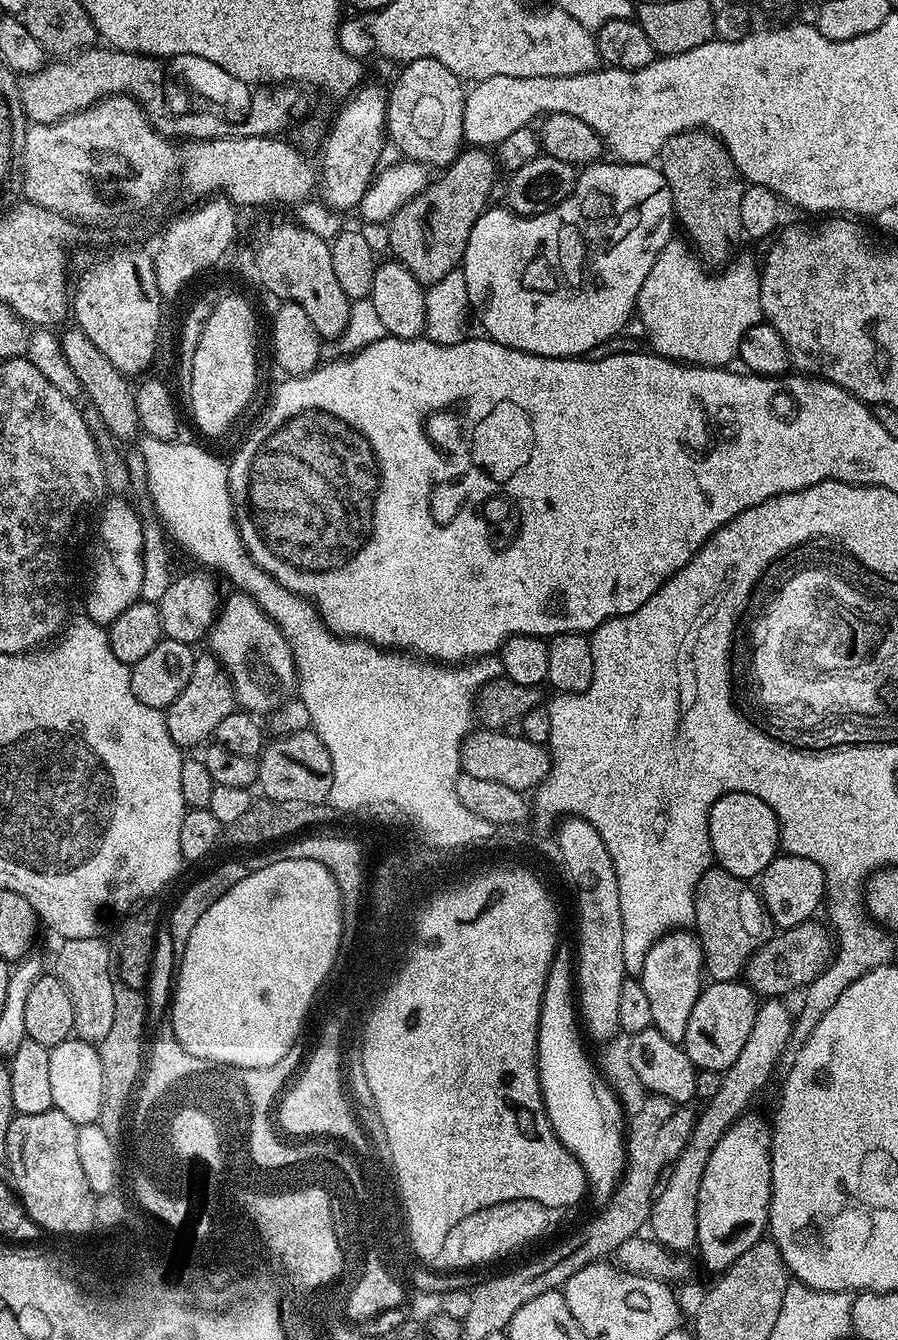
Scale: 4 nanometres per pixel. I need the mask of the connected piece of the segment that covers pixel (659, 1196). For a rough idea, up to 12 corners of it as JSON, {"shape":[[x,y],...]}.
{"shape":[[780,998],[757,1007],[655,1193],[647,1227],[673,1254],[696,1248],[698,1186],[714,1146],[749,1111],[793,1043]]}

